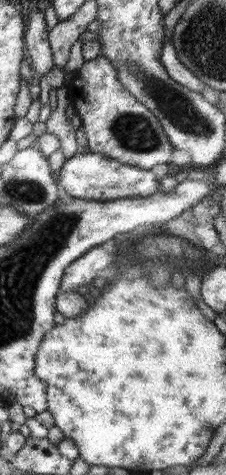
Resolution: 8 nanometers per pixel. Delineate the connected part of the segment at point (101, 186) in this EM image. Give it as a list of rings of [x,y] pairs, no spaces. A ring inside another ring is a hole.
[[[77,152],[68,158],[57,171],[57,183],[67,195],[73,198],[100,202],[121,198],[149,197],[157,193],[157,187],[159,187],[159,180],[150,170],[145,171],[138,167],[127,166],[90,152]]]

